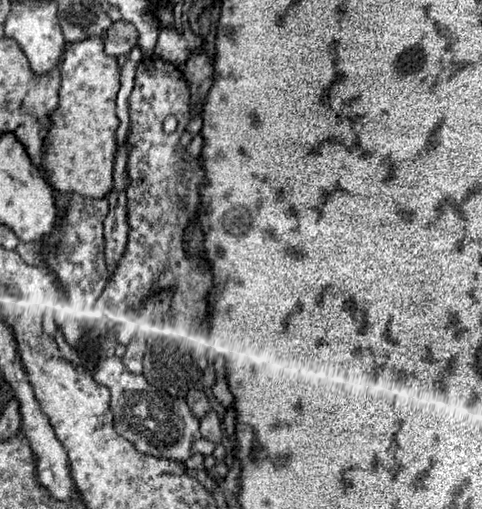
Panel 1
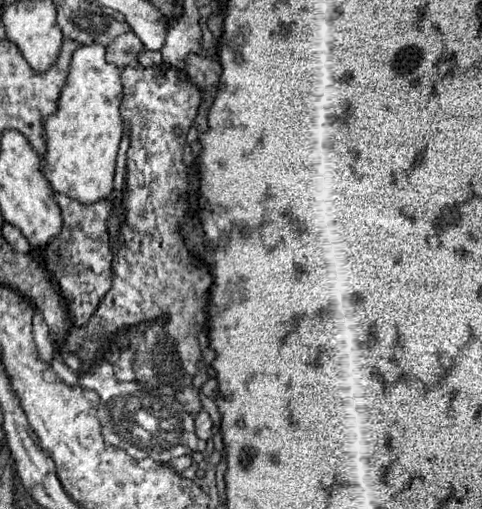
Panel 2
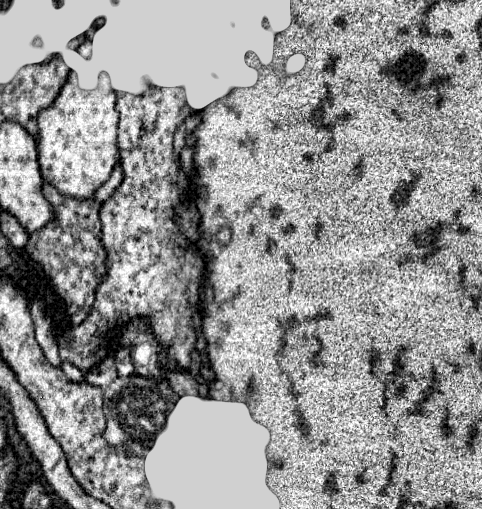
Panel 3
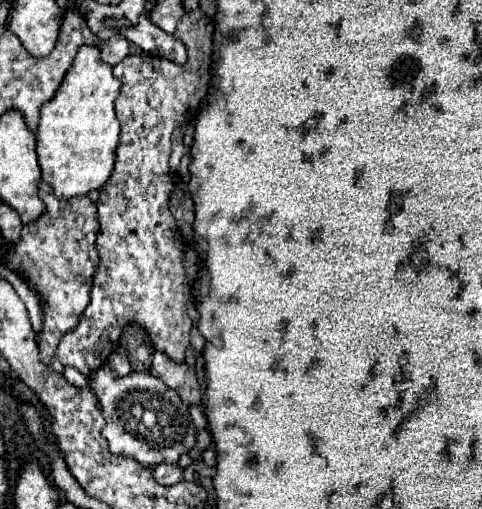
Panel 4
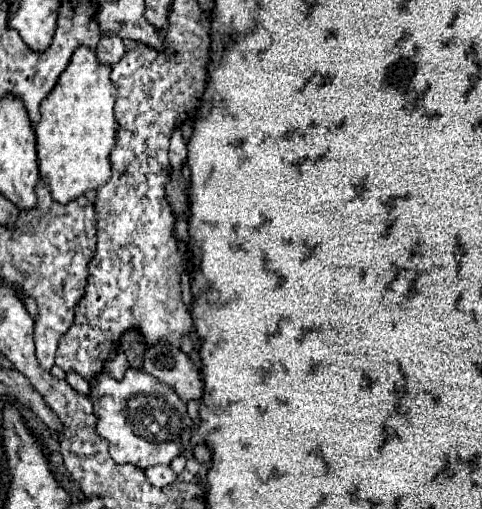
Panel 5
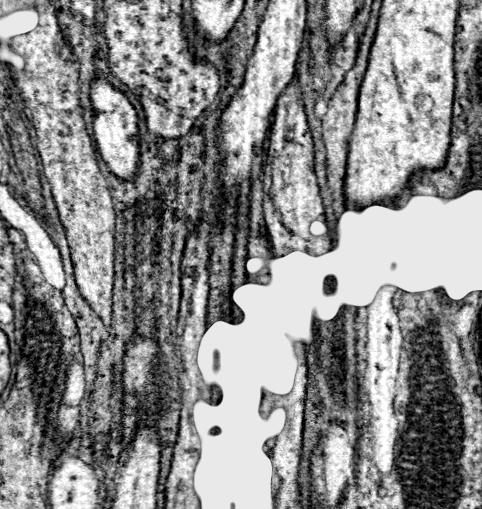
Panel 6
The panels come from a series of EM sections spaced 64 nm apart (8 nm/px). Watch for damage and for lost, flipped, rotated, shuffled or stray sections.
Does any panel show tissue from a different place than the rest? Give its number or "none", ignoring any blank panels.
6

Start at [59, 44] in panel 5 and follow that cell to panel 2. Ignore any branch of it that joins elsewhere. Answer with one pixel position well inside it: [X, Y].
[7, 94]

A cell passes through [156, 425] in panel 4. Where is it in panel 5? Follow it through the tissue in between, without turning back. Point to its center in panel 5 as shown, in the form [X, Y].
[147, 424]

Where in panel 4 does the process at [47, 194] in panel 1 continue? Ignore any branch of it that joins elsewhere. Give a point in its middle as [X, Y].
[10, 166]

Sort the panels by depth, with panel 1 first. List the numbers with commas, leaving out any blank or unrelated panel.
1, 2, 3, 4, 5

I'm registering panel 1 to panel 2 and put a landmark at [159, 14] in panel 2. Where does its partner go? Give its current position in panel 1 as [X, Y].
[150, 6]

